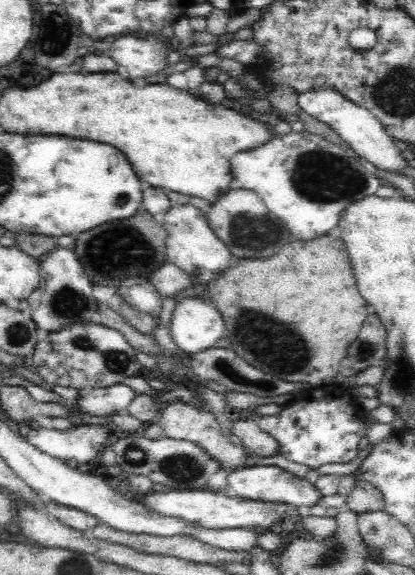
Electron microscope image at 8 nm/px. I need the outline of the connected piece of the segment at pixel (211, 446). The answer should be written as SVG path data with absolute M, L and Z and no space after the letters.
M175 399L171 404L162 406L161 417L157 423L163 429L163 437L170 439L186 439L195 441L203 446L204 449L221 465L222 469L238 469L244 467L246 454L250 451L245 447L236 446L232 437L226 437L220 429L218 420L208 409L195 409L193 406Z

